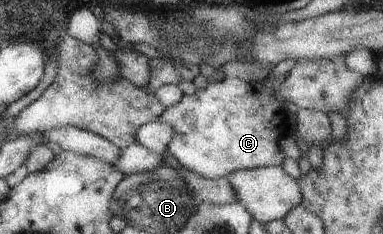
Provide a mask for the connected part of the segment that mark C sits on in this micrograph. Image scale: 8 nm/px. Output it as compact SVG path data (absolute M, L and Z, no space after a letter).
M344 56L331 60L296 60L280 83L269 78L264 78L256 84L229 77L224 77L220 82L209 81L203 89L196 89L191 95L182 95L178 103L165 108L157 121L167 123L174 131L167 147L171 156L183 168L200 177L216 179L227 177L238 170L281 166L285 157L279 151L278 140L288 133L286 106L292 104L298 109L308 108L325 114L338 112L344 118L351 93L361 84L362 79L358 73L345 67Z

